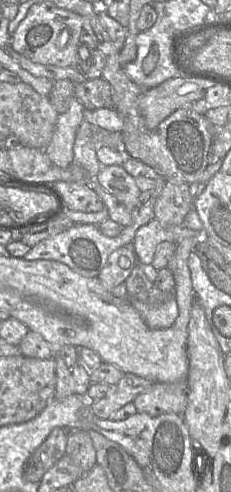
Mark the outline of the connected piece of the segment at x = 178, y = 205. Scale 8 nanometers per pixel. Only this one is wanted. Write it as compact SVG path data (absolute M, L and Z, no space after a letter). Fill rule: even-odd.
M166 181L154 204L154 219L164 227L183 225L193 201L189 184Z

